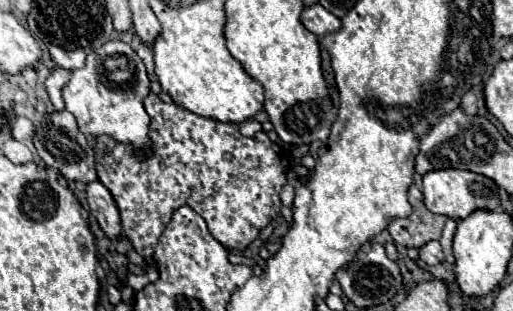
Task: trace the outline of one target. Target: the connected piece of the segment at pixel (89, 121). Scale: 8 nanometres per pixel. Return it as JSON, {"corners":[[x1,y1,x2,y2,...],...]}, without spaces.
{"corners":[[131,50,131,66,135,74,131,80,111,80,105,76,103,58,99,52,91,52,85,60,85,66,71,72,69,82,63,86,63,100,65,108,77,118,79,128,87,136,99,136,109,134,119,142,133,144,135,148,141,148,145,152,151,152,151,142,147,138,149,130,149,116,143,108,143,98,149,92,149,78,145,74,143,62,137,58,137,54]]}

